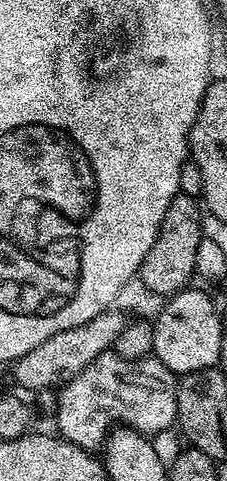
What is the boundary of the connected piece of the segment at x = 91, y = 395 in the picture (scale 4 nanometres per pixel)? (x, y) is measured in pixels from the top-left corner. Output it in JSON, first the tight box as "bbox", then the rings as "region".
{"bbox":[53,352,177,452],"region":[[[114,352],[102,354],[85,372],[77,372],[77,376],[63,383],[53,406],[54,429],[58,437],[92,452],[98,451],[109,431],[118,426],[129,426],[139,434],[154,436],[176,425],[176,385],[177,375],[154,356],[125,360]]]}

